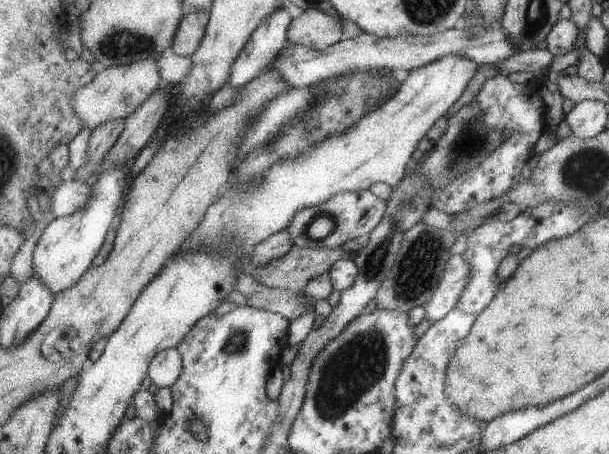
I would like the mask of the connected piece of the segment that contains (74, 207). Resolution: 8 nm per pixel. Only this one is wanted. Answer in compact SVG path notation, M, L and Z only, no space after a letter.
M91 180L63 181L62 185L54 188L51 215L54 218L69 216L82 211L95 195L94 182Z

